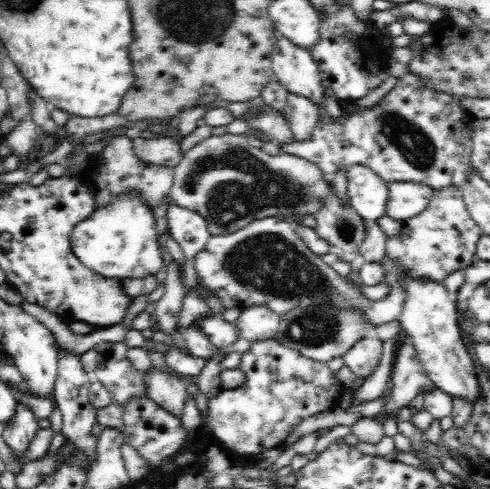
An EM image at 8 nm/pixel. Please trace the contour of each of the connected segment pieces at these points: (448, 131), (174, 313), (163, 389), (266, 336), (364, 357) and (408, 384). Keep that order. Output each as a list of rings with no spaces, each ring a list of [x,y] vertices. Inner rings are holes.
[[[414,74],[400,78],[378,106],[358,110],[352,102],[346,102],[344,114],[348,118],[346,126],[336,124],[332,118],[320,118],[310,140],[300,144],[282,142],[282,154],[306,158],[318,164],[328,176],[340,166],[350,168],[352,164],[364,164],[388,184],[416,182],[430,186],[434,192],[450,190],[452,186],[456,186],[456,190],[462,188],[474,170],[474,118],[464,112],[458,98],[426,88]]]
[[[176,262],[168,270],[168,278],[164,288],[164,296],[156,302],[154,308],[154,322],[158,322],[160,332],[172,334],[178,332],[180,328],[180,312],[184,310],[184,298],[186,298],[186,288],[182,282],[182,272],[176,266]]]
[[[154,372],[144,374],[144,382],[148,384],[148,400],[152,400],[158,408],[164,408],[176,420],[184,418],[184,408],[188,402],[186,378],[176,376],[174,372]]]
[[[250,306],[242,308],[242,314],[236,322],[236,328],[240,330],[240,336],[256,342],[256,340],[270,340],[278,334],[282,316],[270,310],[268,306]]]
[[[368,336],[356,342],[342,358],[358,378],[360,376],[368,378],[378,368],[382,352],[384,352],[384,342],[380,342],[376,336]]]
[[[400,336],[394,360],[396,360],[392,368],[394,390],[392,390],[392,398],[386,398],[386,410],[384,410],[384,414],[390,416],[388,422],[384,424],[386,438],[394,438],[400,428],[400,424],[396,424],[394,420],[394,412],[398,408],[406,408],[406,406],[410,408],[414,400],[420,400],[424,388],[432,386],[428,372],[418,358],[416,348],[404,336]]]

